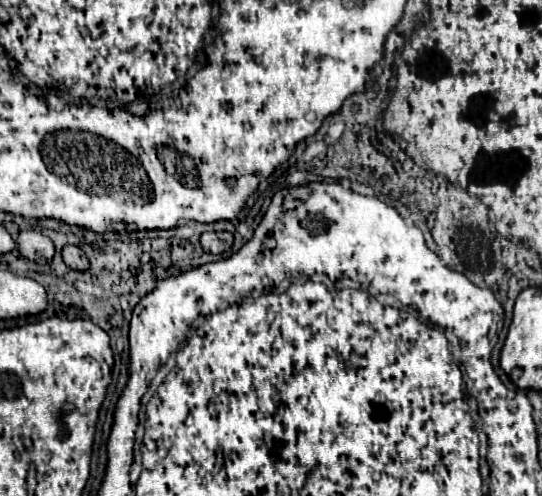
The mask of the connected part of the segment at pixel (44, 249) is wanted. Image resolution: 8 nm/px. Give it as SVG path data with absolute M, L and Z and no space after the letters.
M32 229L20 231L16 245L18 245L18 251L30 261L36 261L36 263L50 263L52 261L54 245L46 235L42 235L38 231L32 231Z

